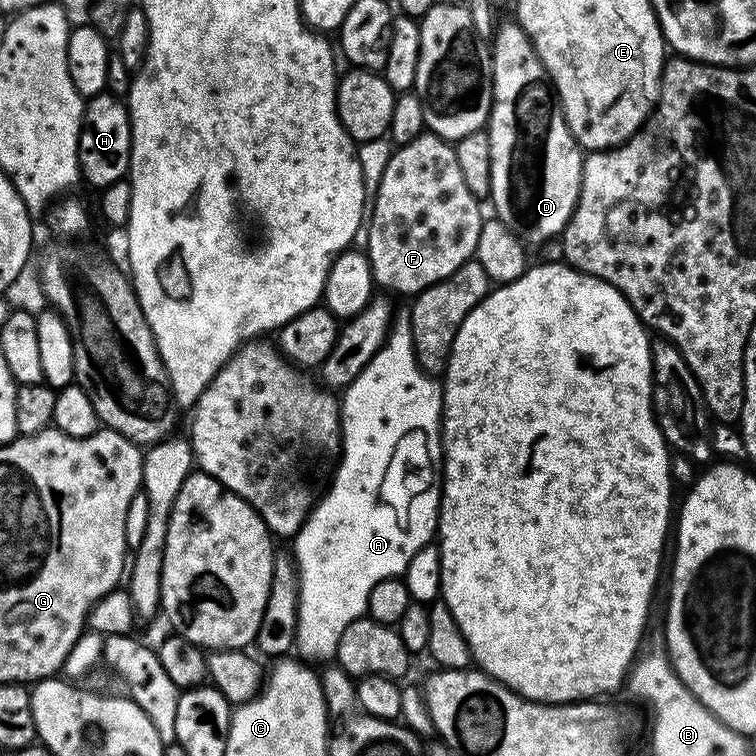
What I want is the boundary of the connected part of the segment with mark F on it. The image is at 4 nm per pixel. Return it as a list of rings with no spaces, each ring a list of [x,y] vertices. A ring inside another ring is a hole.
[[[425,134],[414,138],[414,142],[399,145],[395,149],[396,153],[389,158],[384,164],[384,173],[380,176],[380,185],[376,188],[376,197],[370,200],[370,215],[366,220],[366,232],[368,228],[368,248],[366,247],[366,255],[368,261],[372,263],[372,278],[377,285],[380,284],[389,293],[401,292],[407,298],[415,297],[417,292],[426,290],[430,286],[434,286],[434,282],[442,282],[442,278],[450,278],[450,274],[454,274],[454,270],[458,270],[458,266],[462,266],[467,260],[473,259],[476,255],[476,247],[478,246],[478,234],[482,230],[486,219],[485,213],[480,213],[481,201],[470,190],[470,186],[466,186],[466,178],[462,175],[462,169],[458,167],[458,158],[456,157],[456,149],[447,140],[443,140],[440,136]]]

